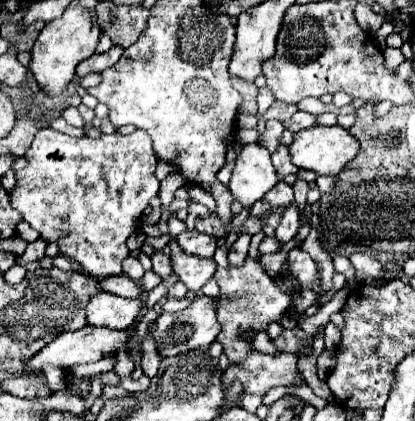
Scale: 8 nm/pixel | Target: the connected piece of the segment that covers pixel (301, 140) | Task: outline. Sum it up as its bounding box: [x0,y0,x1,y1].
[290,126,360,176]

